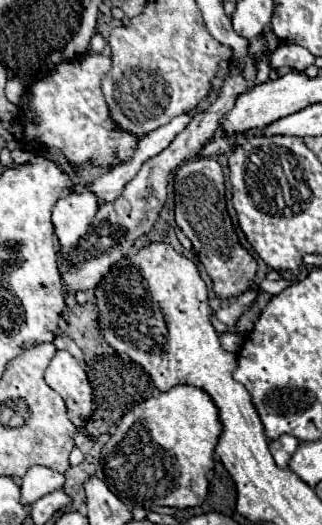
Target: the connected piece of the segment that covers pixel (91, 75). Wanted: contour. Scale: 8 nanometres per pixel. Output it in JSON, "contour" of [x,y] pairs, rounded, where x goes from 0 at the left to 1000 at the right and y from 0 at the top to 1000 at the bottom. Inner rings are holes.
{"contour":[[[264,105],[258,116],[239,120],[189,120],[171,135],[158,135],[140,150],[96,162],[96,223],[115,230],[115,238],[71,230],[71,272],[84,284],[134,280],[177,280],[196,288],[196,295],[214,303],[214,310],[239,322],[276,307],[351,318],[363,310],[394,307],[413,295],[413,284],[425,276],[425,261],[363,250],[339,227],[339,211],[320,189],[314,173],[314,147],[345,131],[345,109],[332,105]]]}

